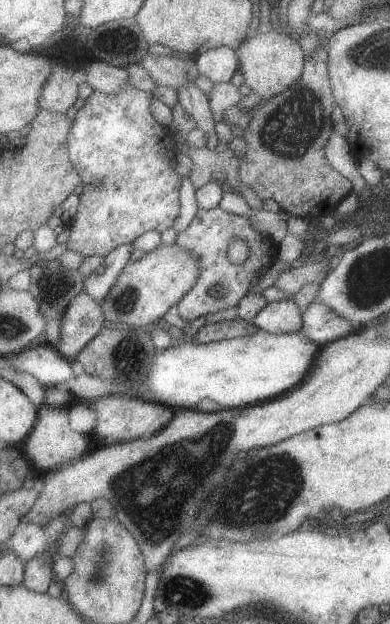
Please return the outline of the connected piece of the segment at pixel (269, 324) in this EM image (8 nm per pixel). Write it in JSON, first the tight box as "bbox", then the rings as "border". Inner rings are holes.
{"bbox":[253,299,302,333],"border":[[[293,299],[279,300],[270,303],[253,322],[269,333],[297,333],[302,328],[302,310]]]}

